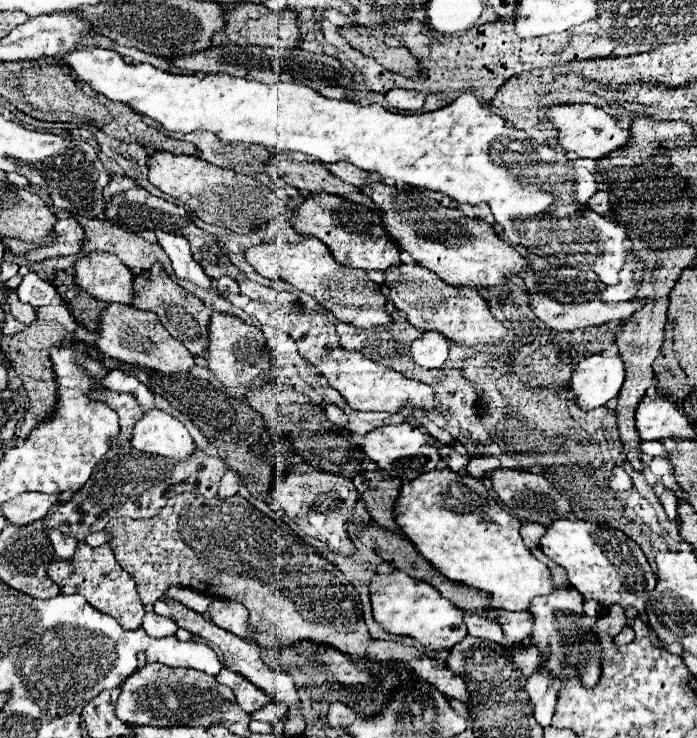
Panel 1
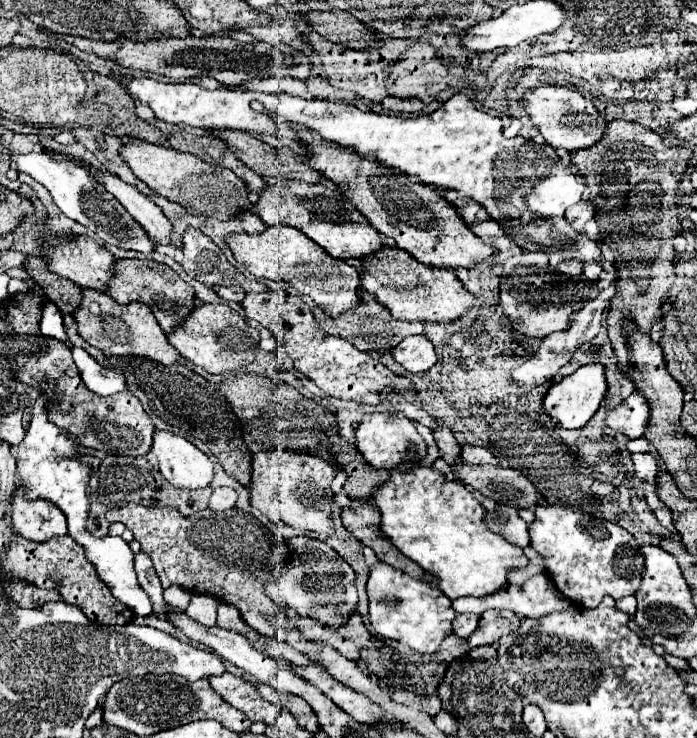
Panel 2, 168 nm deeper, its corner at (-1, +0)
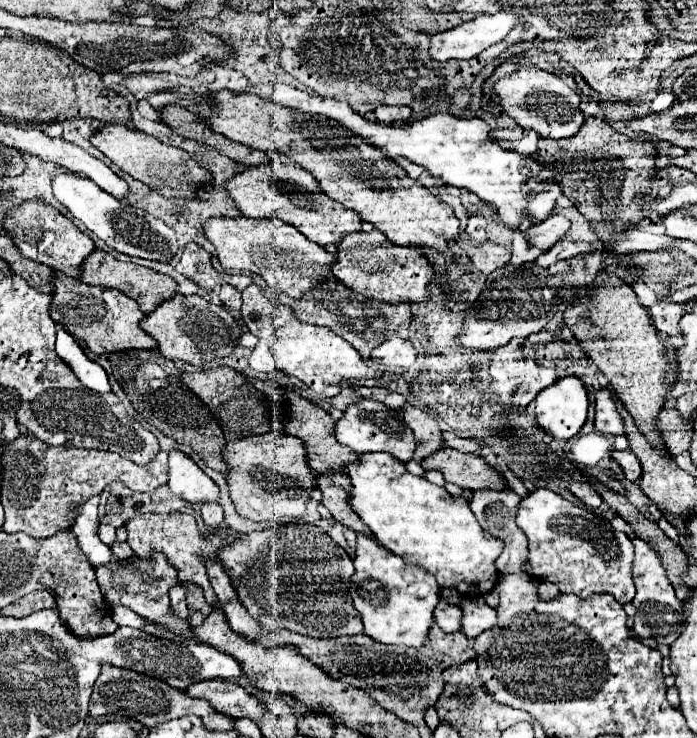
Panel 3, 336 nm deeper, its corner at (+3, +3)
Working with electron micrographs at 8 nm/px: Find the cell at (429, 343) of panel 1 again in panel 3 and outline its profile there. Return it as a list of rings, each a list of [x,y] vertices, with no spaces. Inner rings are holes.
[[[391,337],[383,345],[371,351],[373,361],[381,361],[383,365],[393,365],[393,367],[411,367],[417,359],[415,347],[401,339],[401,337]]]

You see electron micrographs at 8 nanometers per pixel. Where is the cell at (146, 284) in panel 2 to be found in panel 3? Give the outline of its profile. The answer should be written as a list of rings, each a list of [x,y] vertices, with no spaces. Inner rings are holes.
[[[95,249],[85,261],[83,261],[83,269],[81,269],[81,277],[79,277],[83,283],[87,285],[103,285],[103,287],[111,287],[111,289],[117,289],[121,293],[125,293],[127,297],[135,299],[139,309],[149,315],[155,305],[167,301],[171,295],[177,293],[177,283],[163,275],[163,273],[157,273],[157,271],[151,271],[147,267],[141,267],[141,265],[135,265],[131,261],[123,263],[123,261],[117,261],[113,255],[101,251],[101,249]]]

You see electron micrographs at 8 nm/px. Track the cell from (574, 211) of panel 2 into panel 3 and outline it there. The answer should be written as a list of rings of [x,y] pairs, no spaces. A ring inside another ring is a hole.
[[[549,215],[545,221],[529,227],[525,231],[525,239],[529,243],[529,247],[537,247],[541,251],[547,251],[549,247],[553,247],[557,241],[561,241],[561,237],[567,233],[567,229],[571,227],[569,219],[563,215]]]

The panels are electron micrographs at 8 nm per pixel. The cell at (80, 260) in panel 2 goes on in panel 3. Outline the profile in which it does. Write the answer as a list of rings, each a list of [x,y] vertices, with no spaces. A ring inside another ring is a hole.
[[[41,199],[23,201],[21,205],[7,209],[5,219],[3,219],[3,229],[7,237],[11,237],[11,241],[15,243],[15,247],[19,249],[23,257],[39,261],[69,277],[79,277],[83,259],[91,251],[95,251],[95,245],[89,235],[81,233],[63,213],[59,213],[55,207],[51,207],[49,203]]]

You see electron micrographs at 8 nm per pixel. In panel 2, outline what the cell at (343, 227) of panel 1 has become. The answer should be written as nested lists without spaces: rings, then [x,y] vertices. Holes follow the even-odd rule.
[[[279,180],[277,184],[269,184],[267,190],[263,190],[251,212],[259,214],[269,226],[285,224],[301,230],[327,254],[339,260],[371,256],[383,248],[379,232],[367,224],[367,218],[351,204],[351,200],[345,200],[343,192],[339,192],[331,182],[307,184],[299,180]]]

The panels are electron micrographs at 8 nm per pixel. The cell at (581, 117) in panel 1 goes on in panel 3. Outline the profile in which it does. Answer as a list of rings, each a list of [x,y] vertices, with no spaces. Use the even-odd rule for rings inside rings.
[[[519,67],[515,73],[499,79],[493,85],[493,93],[499,97],[503,111],[513,117],[519,127],[533,129],[545,139],[573,137],[585,121],[579,109],[579,95],[557,75],[541,71],[537,67]]]

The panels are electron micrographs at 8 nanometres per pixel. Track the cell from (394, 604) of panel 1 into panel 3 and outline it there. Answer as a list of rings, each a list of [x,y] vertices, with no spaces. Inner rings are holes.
[[[357,533],[353,557],[355,573],[351,577],[351,599],[365,625],[365,635],[387,645],[405,645],[421,649],[427,643],[429,627],[435,623],[433,609],[439,603],[439,585],[431,573],[403,561],[399,555],[377,545],[369,535]]]

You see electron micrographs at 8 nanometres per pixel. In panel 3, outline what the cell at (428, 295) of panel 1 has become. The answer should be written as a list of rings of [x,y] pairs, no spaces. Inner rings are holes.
[[[377,229],[373,231],[355,231],[347,233],[339,241],[337,255],[331,263],[331,273],[349,289],[385,303],[413,303],[429,299],[429,283],[433,279],[433,267],[427,263],[427,257],[417,247],[401,247],[391,241]]]

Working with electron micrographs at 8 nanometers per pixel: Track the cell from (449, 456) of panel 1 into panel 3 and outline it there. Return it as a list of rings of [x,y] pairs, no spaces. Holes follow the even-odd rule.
[[[405,403],[401,409],[403,409],[403,419],[413,429],[413,435],[417,441],[415,458],[406,463],[406,468],[409,473],[423,477],[424,469],[421,467],[421,459],[427,457],[429,453],[435,453],[437,447],[443,447],[443,437],[441,437],[437,421],[431,415],[427,415],[425,411],[409,403]]]

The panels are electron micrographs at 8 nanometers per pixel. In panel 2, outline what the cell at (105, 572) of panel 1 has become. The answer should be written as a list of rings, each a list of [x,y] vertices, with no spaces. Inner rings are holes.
[[[15,536],[1,562],[3,562],[1,576],[27,580],[39,588],[55,588],[61,592],[65,602],[81,606],[81,610],[89,616],[89,620],[95,620],[99,624],[127,624],[133,618],[131,608],[127,608],[127,604],[111,596],[111,588],[107,588],[107,584],[99,580],[95,566],[83,554],[83,546],[75,544],[71,536],[53,538],[45,544],[37,544],[23,536]]]

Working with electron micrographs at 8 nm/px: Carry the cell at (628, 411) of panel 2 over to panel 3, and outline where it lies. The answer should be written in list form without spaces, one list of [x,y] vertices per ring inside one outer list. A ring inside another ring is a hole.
[[[599,389],[595,395],[595,431],[621,435],[623,419],[615,407],[611,389]]]

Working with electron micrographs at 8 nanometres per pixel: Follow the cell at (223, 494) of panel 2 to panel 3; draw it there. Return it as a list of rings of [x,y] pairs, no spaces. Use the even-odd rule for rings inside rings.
[[[205,503],[201,507],[201,517],[203,517],[203,523],[211,529],[217,529],[219,523],[223,521],[223,507],[217,505],[217,503]]]

